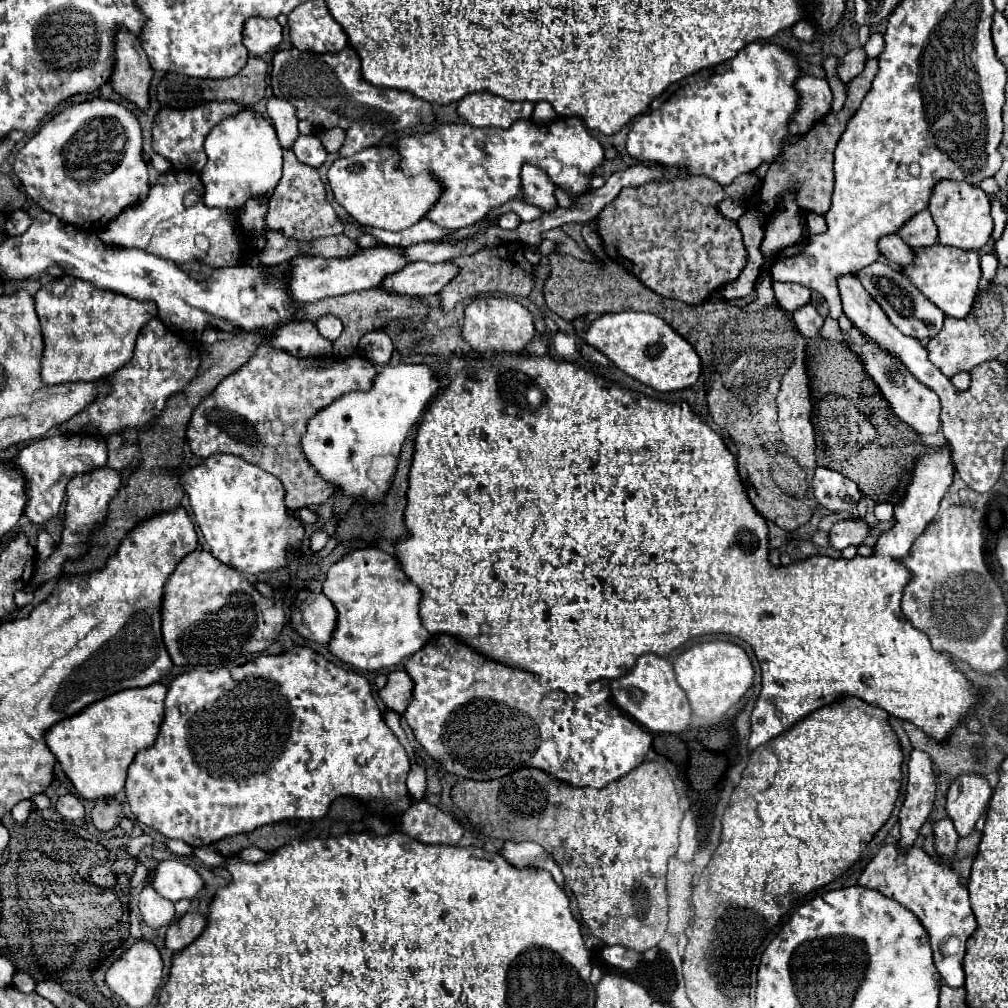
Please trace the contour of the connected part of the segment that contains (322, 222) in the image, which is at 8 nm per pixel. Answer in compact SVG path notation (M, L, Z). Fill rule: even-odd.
M283 150L283 176L271 195L266 222L267 228L279 230L288 238L305 242L323 236L343 234L343 222L325 200L325 186L319 178L319 172L311 166L303 166L301 162L297 162L291 150Z

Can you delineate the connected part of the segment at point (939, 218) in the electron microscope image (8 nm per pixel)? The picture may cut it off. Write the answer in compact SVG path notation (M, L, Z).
M939 182L931 194L931 216L939 228L939 244L955 246L961 250L981 250L993 234L993 220L989 216L989 196L979 188L965 182Z

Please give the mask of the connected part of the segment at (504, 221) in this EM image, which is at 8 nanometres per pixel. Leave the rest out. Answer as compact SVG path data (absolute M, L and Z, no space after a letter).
M515 212L501 214L501 218L499 218L499 226L503 230L515 230L515 226L519 226L519 224L521 224L521 218Z

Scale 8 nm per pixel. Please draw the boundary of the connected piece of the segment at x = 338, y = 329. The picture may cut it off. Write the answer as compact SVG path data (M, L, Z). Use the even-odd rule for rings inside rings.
M323 316L323 318L319 318L319 322L317 322L315 326L317 326L319 334L321 334L323 338L331 340L331 342L335 342L335 340L341 336L341 332L343 332L341 320L335 318L335 316Z

